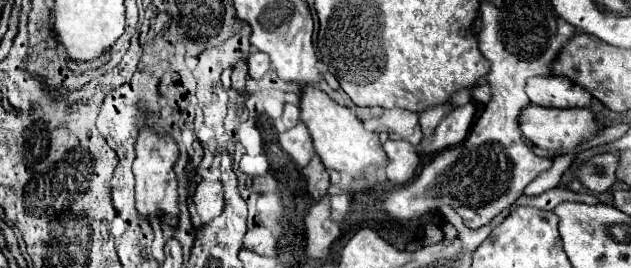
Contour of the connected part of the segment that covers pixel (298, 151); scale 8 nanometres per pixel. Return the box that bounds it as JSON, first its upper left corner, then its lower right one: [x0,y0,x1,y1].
[278,123,316,167]

